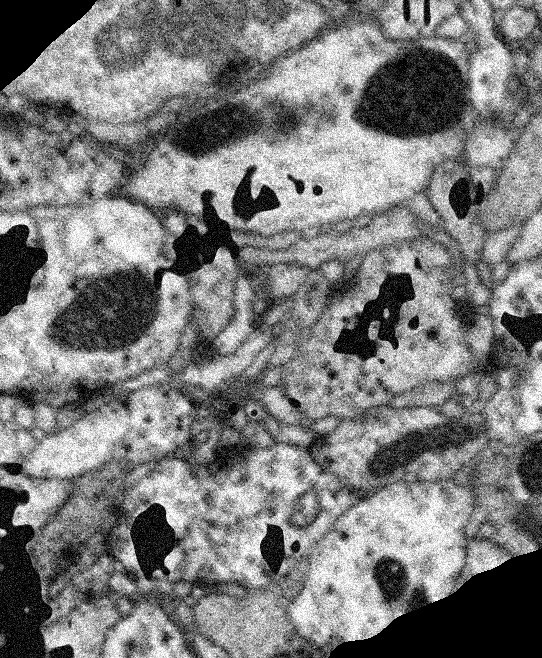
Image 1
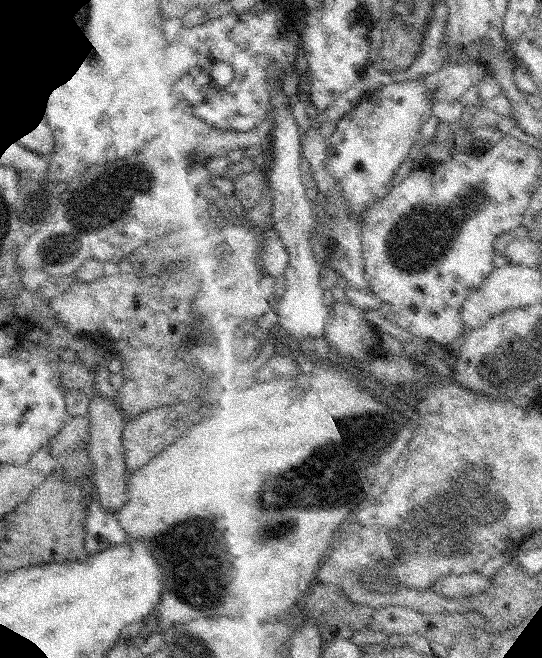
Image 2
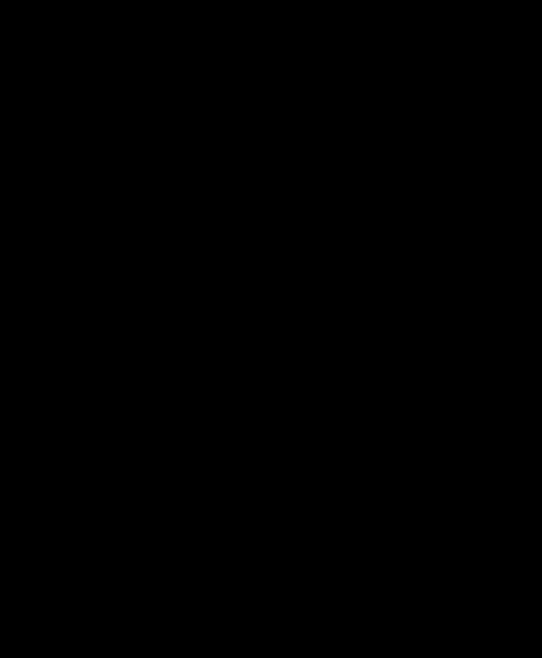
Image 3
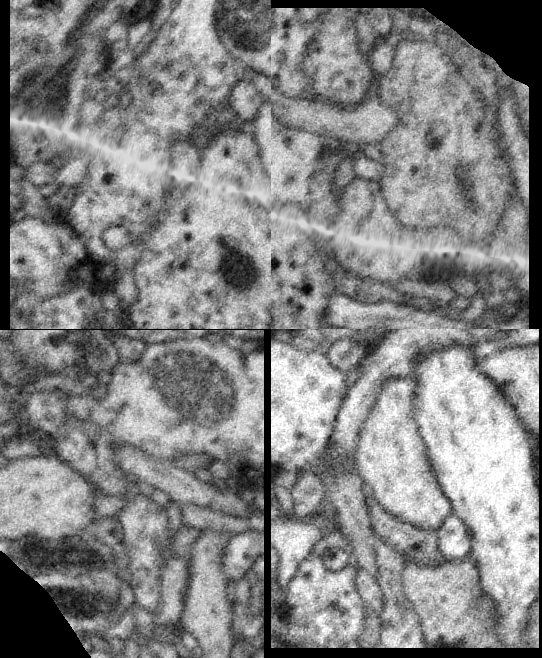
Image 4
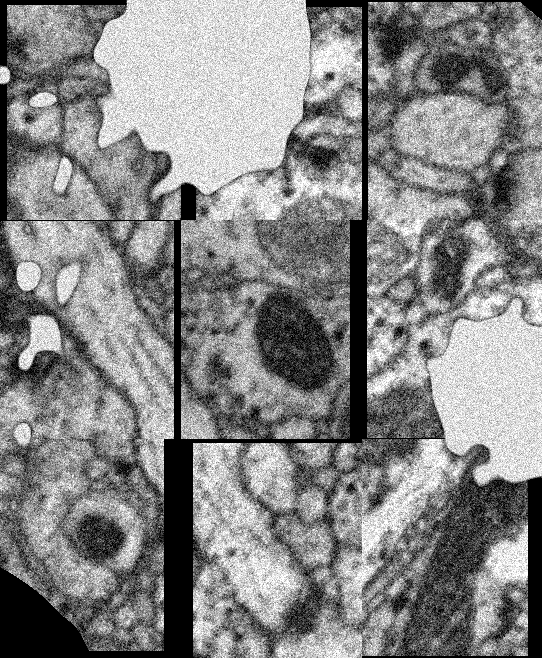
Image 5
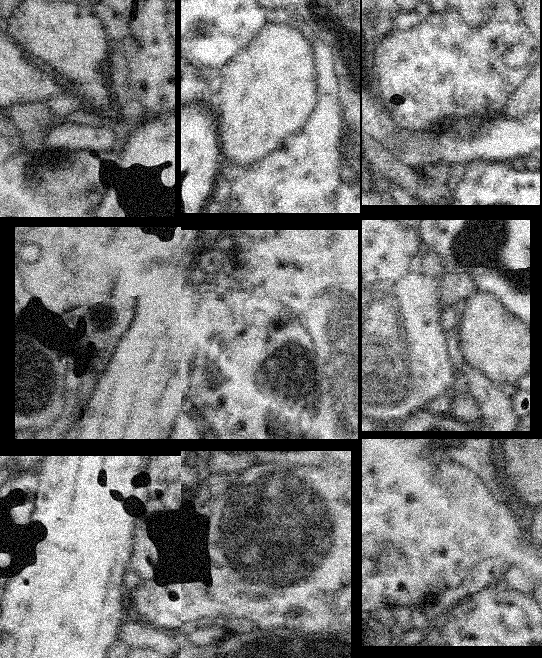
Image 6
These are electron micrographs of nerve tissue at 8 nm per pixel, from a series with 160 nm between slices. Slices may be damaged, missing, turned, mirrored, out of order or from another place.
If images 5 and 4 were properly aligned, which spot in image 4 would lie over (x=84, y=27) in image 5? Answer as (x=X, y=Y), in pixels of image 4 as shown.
(x=431, y=613)

